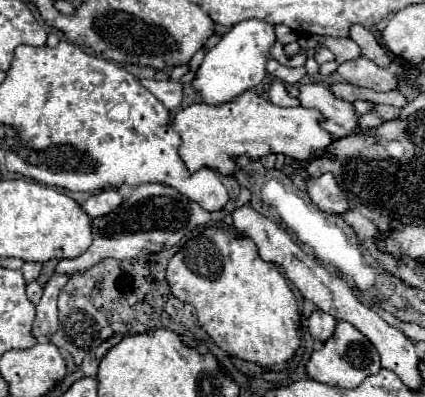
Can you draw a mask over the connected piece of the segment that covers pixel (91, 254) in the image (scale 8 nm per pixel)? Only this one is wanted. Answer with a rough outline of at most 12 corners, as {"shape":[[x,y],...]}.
{"shape":[[147,183],[91,221],[93,243],[55,273],[177,245],[217,219],[177,189]]}

